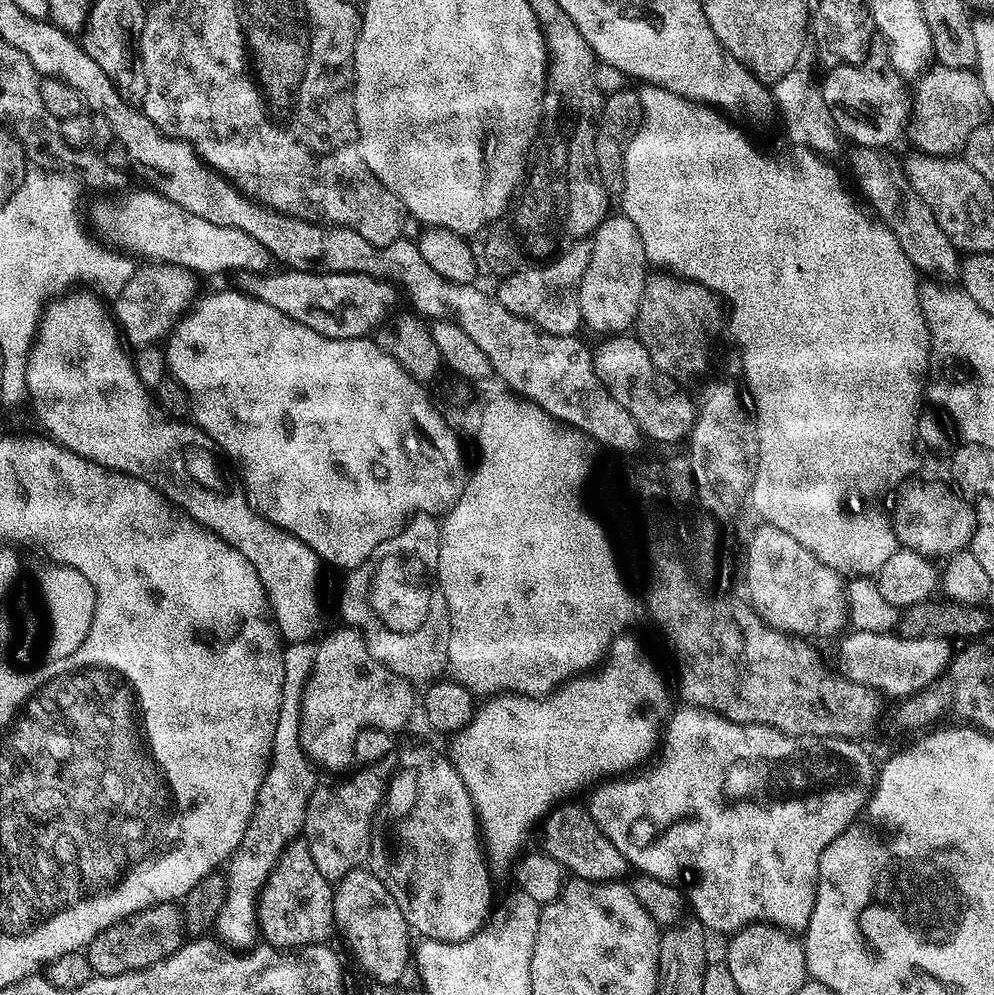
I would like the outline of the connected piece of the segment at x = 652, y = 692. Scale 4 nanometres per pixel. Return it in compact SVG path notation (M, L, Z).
M621 634L612 641L606 652L606 659L599 667L589 671L587 674L577 674L573 676L572 679L564 681L563 684L557 687L555 692L549 692L547 696L537 698L535 696L522 696L519 694L496 694L491 698L485 699L483 703L481 703L485 704L482 705L481 708L479 705L479 707L473 711L472 719L451 737L453 740L450 759L453 766L458 770L458 774L462 778L462 782L466 786L466 790L472 799L472 805L476 811L476 819L478 821L478 832L482 837L483 847L486 849L489 857L492 855L501 856L504 860L514 859L516 851L527 842L528 831L530 831L555 804L560 804L563 800L570 799L575 792L580 792L583 788L589 787L588 789L591 789L593 786L599 785L605 778L612 778L617 774L631 773L633 770L636 770L631 770L631 768L638 767L640 762L646 759L652 751L654 751L653 753L657 751L658 741L662 736L661 728L670 712L670 707L668 708L668 688L664 685L664 676L656 669L655 662L640 649L639 642L636 641L634 637L628 635L629 634Z

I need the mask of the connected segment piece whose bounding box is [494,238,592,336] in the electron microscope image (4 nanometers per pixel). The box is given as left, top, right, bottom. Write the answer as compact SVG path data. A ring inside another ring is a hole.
M591 239L575 240L552 258L557 260L552 260L541 268L524 268L521 272L510 273L501 282L500 289L495 289L494 295L502 306L506 306L506 310L510 310L510 314L528 320L540 331L552 336L575 336L581 331L579 328L582 328L580 283L586 274L591 253Z

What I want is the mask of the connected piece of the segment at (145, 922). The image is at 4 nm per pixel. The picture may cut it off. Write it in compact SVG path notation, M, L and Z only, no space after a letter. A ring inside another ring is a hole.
M175 903L156 904L153 908L132 912L127 920L120 920L102 930L88 943L86 955L95 975L126 974L130 970L142 970L154 966L154 962L162 962L174 954L185 940L181 909Z

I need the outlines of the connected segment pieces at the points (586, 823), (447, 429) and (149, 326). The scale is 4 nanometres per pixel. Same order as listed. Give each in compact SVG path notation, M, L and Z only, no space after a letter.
M584 810L562 813L553 822L542 848L561 865L565 873L571 874L577 880L589 880L595 884L620 882L625 879L624 875L630 872L630 865L624 853L612 845L610 838L602 834L595 820Z
M239 290L216 292L202 300L171 329L167 337L168 372L186 390L190 416L196 427L240 467L240 476L244 479L242 488L248 497L248 505L262 518L310 546L310 550L314 550L314 554L325 565L333 564L336 568L351 570L366 562L366 558L370 558L370 554L374 554L382 542L401 532L416 513L425 512L428 516L439 517L447 514L452 505L458 502L462 490L468 484L469 473L466 468L464 472L464 452L460 449L460 440L455 430L432 405L431 398L424 393L425 385L415 380L395 358L384 353L375 339L326 338L310 330L310 326L294 322L294 318L282 314L282 310L274 310L274 306L266 306L266 302L253 300Z
M148 262L143 266L137 267L130 282L126 282L124 289L114 296L114 319L119 331L129 345L132 343L132 346L137 347L152 346L159 341L156 340L159 336L167 337L181 313L197 299L197 277L190 269L163 262Z

